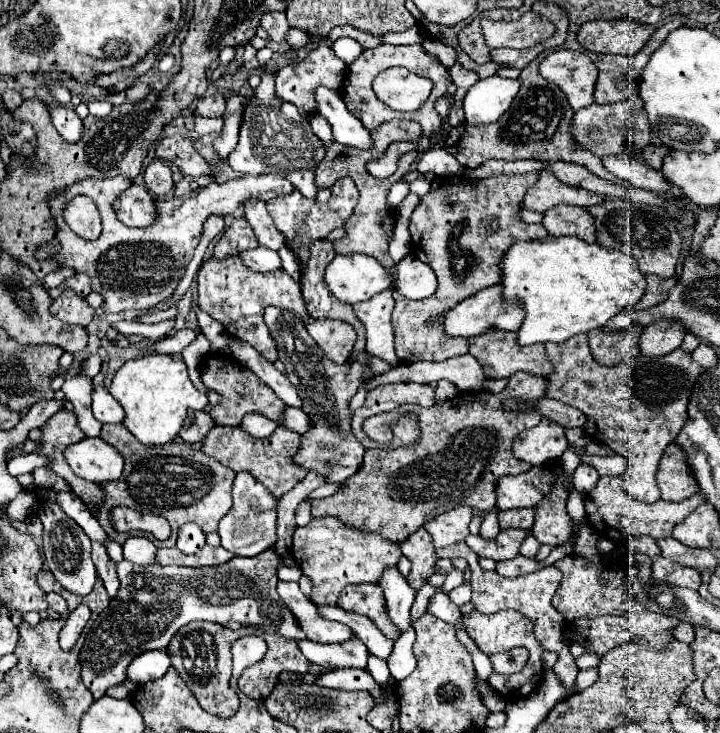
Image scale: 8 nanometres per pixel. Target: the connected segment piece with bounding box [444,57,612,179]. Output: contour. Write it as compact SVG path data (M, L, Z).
M536 57L528 67L522 69L520 83L522 89L516 95L512 107L508 113L504 113L498 123L484 125L484 127L468 127L466 123L460 123L450 129L448 139L444 141L444 149L452 153L462 167L476 169L488 159L504 159L504 161L518 161L518 159L544 159L544 161L572 161L588 167L590 171L596 171L596 175L604 175L604 179L612 179L608 171L604 171L604 165L594 155L588 155L588 151L580 151L580 147L572 147L572 139L568 139L568 123L572 121L574 111L566 103L566 95L552 85L538 73L542 57Z

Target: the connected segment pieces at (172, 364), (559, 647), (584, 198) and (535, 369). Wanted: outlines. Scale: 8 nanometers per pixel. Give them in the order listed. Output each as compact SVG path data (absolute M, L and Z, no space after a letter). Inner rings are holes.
M142 355L126 361L116 371L108 391L126 411L124 427L140 443L148 445L170 443L178 435L188 411L204 411L208 405L206 393L190 381L186 363L170 355Z
M458 543L458 545L446 547L446 549L438 549L438 557L446 557L446 559L462 557L462 559L468 561L468 565L470 565L470 585L472 585L472 603L480 613L498 613L498 611L504 611L504 609L516 609L516 611L524 613L526 617L530 617L534 621L534 635L536 635L538 643L542 645L542 649L558 653L560 661L564 661L564 667L558 667L558 679L562 681L566 697L576 693L574 683L576 683L578 667L574 665L574 657L570 655L570 647L562 641L564 617L550 603L556 589L558 589L558 585L560 585L560 579L562 579L562 573L554 565L544 567L540 571L534 571L532 575L524 575L520 579L500 579L500 575L496 575L496 571L480 569L478 555L474 551L470 551L470 547L466 547L466 543Z
M542 171L538 183L526 191L522 205L530 211L546 213L554 205L562 205L562 203L590 207L590 205L598 205L602 201L604 201L604 195L580 189L580 187L570 187L570 185L558 181L554 173Z
M488 329L484 335L476 335L470 339L470 353L478 359L478 363L484 369L484 375L488 379L500 379L500 377L510 377L518 371L548 377L552 373L552 363L548 361L544 345L520 345L518 335L512 331L500 331L500 329Z

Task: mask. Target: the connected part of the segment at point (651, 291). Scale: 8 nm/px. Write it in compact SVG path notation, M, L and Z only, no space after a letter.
M646 275L646 293L644 297L640 299L640 303L636 303L636 311L642 311L642 309L650 309L658 303L662 303L666 297L668 297L668 291L676 285L676 279L670 277L670 279L662 279L658 275Z

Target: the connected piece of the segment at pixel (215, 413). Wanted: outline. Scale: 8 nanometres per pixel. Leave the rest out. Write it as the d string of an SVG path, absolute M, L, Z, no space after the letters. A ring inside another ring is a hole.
M216 351L216 353L208 353L204 357L200 371L202 371L202 383L222 395L222 403L218 407L210 409L210 415L216 425L239 426L246 413L260 413L278 425L284 423L286 403L282 399L278 399L276 393L266 383L262 383L248 367L244 367L238 361L226 357L224 353Z

